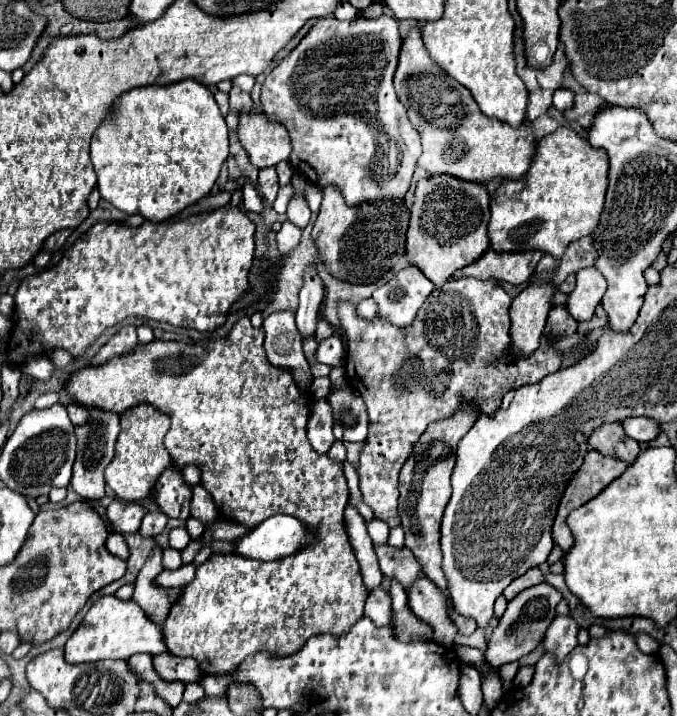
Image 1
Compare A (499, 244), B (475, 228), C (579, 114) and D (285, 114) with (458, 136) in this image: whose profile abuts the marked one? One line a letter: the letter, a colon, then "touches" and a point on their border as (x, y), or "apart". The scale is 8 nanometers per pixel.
A: touches (528, 168)
B: touches (458, 178)
C: apart
D: touches (404, 105)

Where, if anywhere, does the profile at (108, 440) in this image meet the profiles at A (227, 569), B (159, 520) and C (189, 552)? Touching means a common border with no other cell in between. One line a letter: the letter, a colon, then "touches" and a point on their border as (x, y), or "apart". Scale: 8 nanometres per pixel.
A: touches (105, 410)
B: apart
C: apart

